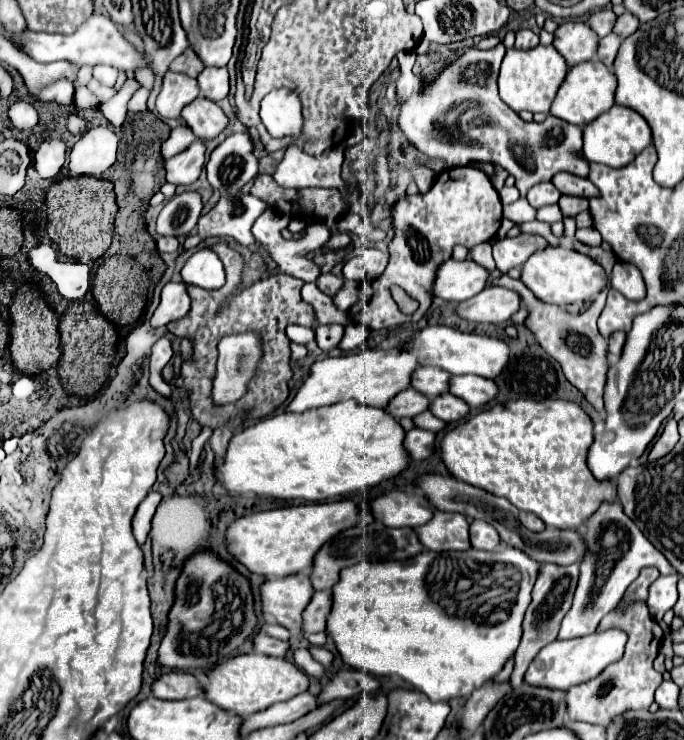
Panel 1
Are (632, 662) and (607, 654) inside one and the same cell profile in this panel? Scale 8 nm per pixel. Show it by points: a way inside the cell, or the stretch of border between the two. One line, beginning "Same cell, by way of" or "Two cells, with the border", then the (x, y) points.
Two cells, with the border (581, 684), (596, 678), (608, 666), (619, 662), (623, 658), (624, 650), (628, 643), (628, 634), (624, 630), (620, 630), (620, 627), (597, 631)

